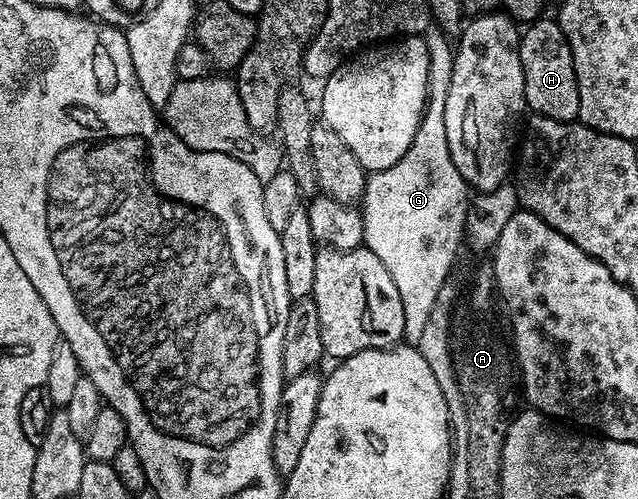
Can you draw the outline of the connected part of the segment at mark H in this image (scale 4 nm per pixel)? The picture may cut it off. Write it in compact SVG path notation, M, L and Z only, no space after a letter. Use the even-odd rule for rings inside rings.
M541 17L523 28L520 36L520 60L524 74L524 101L527 110L563 123L573 122L580 113L574 57L555 18Z

